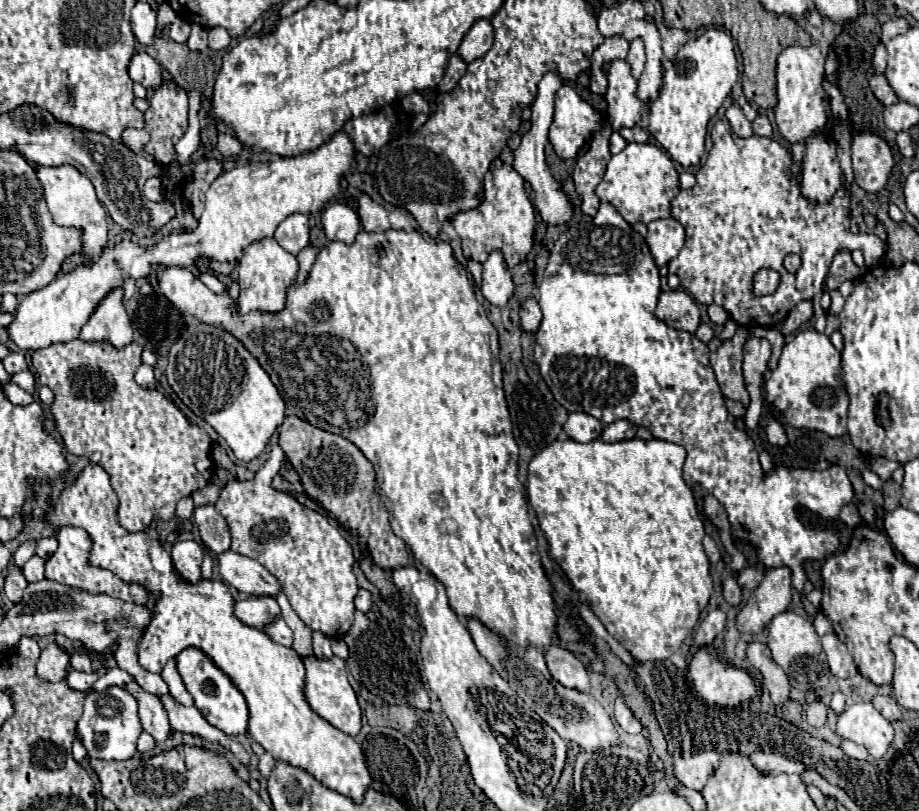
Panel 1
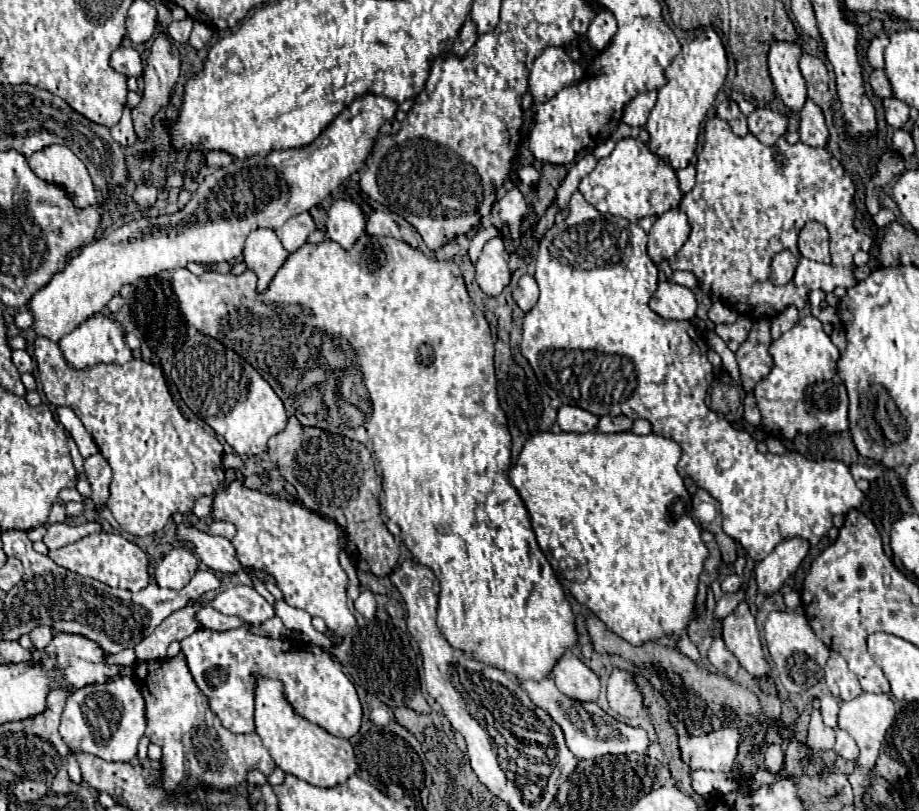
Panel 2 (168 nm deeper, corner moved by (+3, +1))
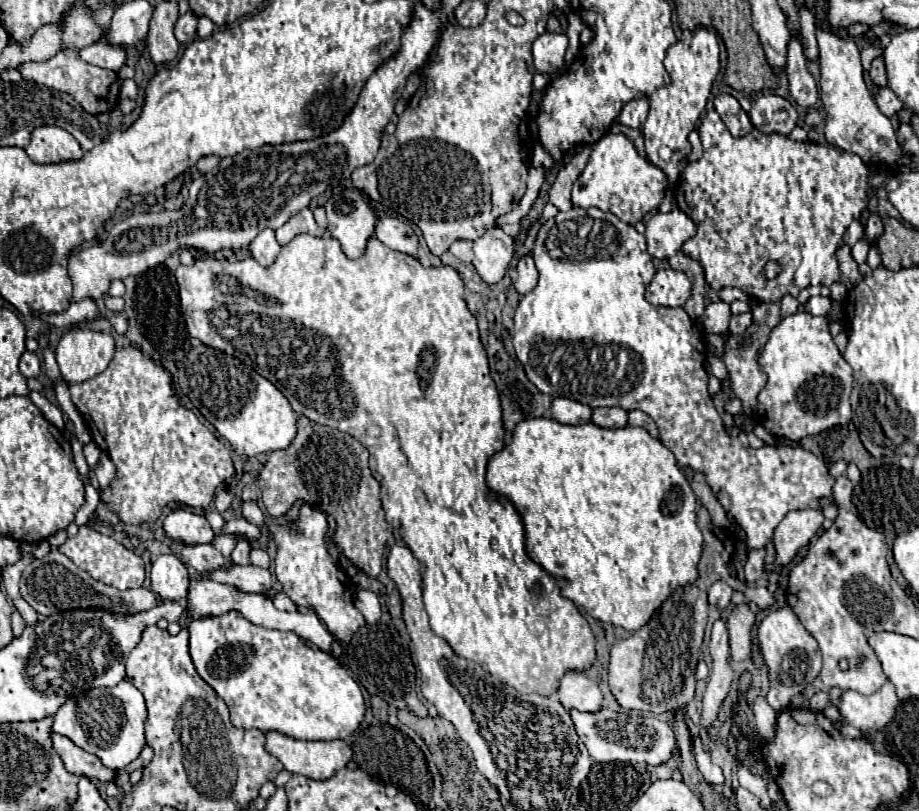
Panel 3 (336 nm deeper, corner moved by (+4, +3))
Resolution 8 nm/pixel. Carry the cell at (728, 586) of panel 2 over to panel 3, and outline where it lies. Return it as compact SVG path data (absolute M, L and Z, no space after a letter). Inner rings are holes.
M716 581L716 583L710 587L710 591L708 591L708 601L710 601L710 605L716 605L718 609L724 609L724 607L730 603L732 593L734 593L734 589L732 589L728 583Z

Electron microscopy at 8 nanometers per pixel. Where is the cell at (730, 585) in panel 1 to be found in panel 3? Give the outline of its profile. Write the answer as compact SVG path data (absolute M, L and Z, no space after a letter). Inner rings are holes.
M746 603L732 607L732 613L726 619L726 625L730 631L730 657L732 657L732 661L750 659L754 619L756 619L756 615Z

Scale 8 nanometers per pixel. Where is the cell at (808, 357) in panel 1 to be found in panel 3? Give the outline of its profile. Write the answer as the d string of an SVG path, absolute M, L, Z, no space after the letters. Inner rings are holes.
M800 311L782 319L772 329L758 363L768 375L766 387L758 395L758 423L774 437L800 441L802 437L816 435L834 425L844 425L852 419L852 369L842 359L828 333L826 317Z

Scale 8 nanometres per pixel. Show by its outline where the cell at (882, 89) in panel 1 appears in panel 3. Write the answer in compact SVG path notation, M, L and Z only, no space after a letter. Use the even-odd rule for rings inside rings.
M878 57L872 61L872 67L870 67L870 77L874 81L874 85L878 87L886 87L886 69L884 69L884 59Z

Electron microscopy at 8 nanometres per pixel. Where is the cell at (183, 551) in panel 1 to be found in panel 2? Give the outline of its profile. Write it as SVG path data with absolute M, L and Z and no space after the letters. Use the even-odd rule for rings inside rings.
M187 547L169 551L155 569L155 581L159 587L183 589L197 571L197 559Z

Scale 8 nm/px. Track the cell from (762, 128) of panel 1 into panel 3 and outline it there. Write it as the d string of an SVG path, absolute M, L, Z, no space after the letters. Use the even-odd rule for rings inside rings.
M762 95L752 103L750 121L760 133L788 135L796 127L798 113L790 101L778 95Z

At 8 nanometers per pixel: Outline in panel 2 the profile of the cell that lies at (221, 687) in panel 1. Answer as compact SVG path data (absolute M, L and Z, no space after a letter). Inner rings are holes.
M241 625L221 633L197 629L181 641L181 651L187 657L195 683L209 697L213 713L231 733L253 733L255 729L253 705L257 677L281 681L285 699L295 713L335 737L351 739L361 727L361 703L357 691L341 671L341 663L321 647L309 645L309 651L291 649L281 639L255 635L249 631L249 625Z

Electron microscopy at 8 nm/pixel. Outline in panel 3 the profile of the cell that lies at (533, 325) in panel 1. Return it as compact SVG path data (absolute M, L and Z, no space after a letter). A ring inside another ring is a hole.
M532 255L522 257L520 263L518 263L518 267L516 267L516 271L518 271L518 275L516 275L516 279L514 279L516 291L518 291L520 295L530 293L530 291L536 287L536 283L538 283L538 271L536 271L536 267L534 267Z

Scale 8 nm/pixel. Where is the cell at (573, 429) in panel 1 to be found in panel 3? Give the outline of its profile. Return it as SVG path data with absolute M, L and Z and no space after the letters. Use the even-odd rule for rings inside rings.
M558 397L552 401L550 413L558 423L564 423L564 425L582 425L582 423L588 423L592 417L592 409L588 405L582 405L574 399L564 399L564 397Z

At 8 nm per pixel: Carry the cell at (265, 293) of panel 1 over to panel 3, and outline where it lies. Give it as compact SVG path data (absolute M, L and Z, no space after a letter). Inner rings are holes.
M272 229L260 231L260 233L254 237L254 241L250 243L250 253L252 253L252 257L254 257L262 267L270 267L270 265L276 261L280 249L282 249L282 247L280 247L280 243L276 241Z

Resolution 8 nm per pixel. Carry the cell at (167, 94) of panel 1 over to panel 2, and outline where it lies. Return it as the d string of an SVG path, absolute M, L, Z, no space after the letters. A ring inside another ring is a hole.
M159 33L153 41L147 65L143 71L145 91L141 103L133 109L135 133L145 139L151 129L151 117L165 105L179 79L179 51L167 33Z

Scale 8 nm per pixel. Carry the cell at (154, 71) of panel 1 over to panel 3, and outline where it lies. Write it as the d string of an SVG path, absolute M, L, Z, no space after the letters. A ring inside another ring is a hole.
M104 41L84 47L84 51L80 51L80 57L92 65L98 65L110 71L120 71L120 67L126 65L126 59L128 59L124 47L114 47Z

